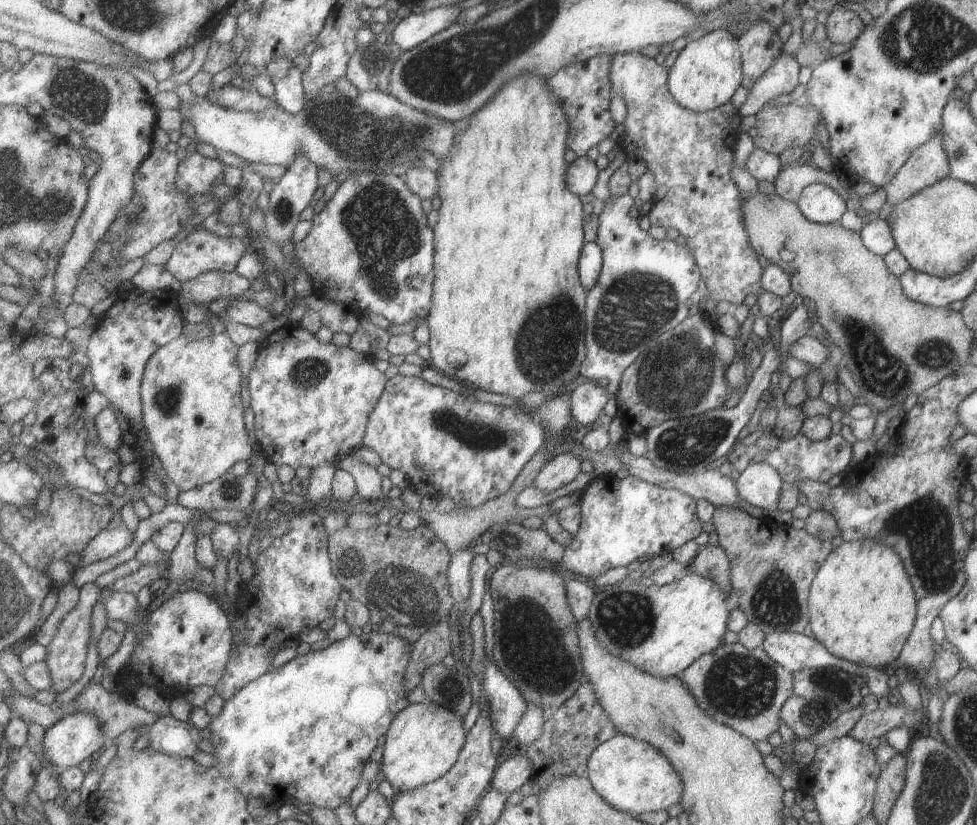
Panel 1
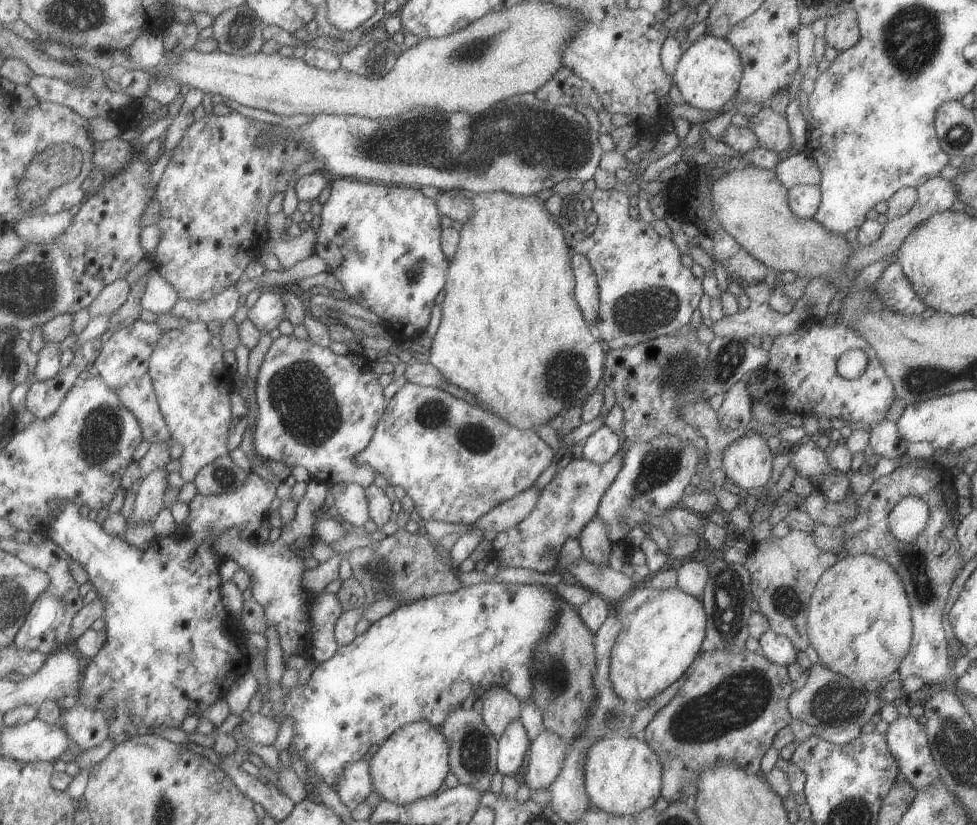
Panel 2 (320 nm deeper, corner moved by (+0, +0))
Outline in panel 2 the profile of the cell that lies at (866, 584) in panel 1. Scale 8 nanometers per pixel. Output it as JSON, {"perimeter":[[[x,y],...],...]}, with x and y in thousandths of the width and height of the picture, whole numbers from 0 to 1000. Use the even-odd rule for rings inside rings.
{"perimeter":[[[867,673],[857,680],[834,707],[825,765],[838,805],[873,825],[905,828],[916,819],[933,772],[930,728],[920,697],[908,680],[892,673]]]}

